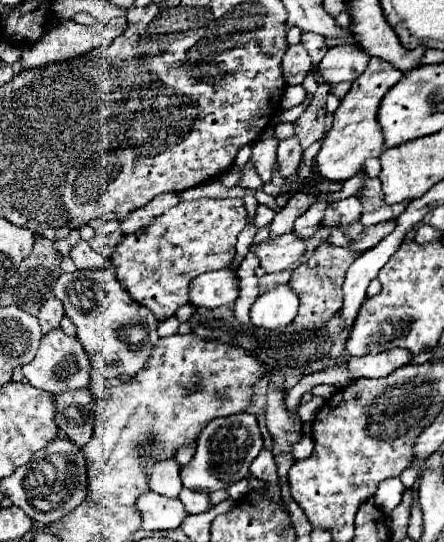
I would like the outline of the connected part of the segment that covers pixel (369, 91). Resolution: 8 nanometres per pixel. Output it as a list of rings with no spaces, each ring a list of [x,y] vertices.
[[[372,56],[366,70],[352,82],[350,92],[342,98],[336,114],[334,124],[330,132],[324,138],[324,144],[316,156],[316,172],[332,182],[348,180],[356,172],[362,170],[362,164],[370,156],[380,156],[384,140],[382,140],[382,128],[378,124],[378,108],[386,92],[402,78],[402,72],[396,70],[392,64],[388,64],[382,58]]]

